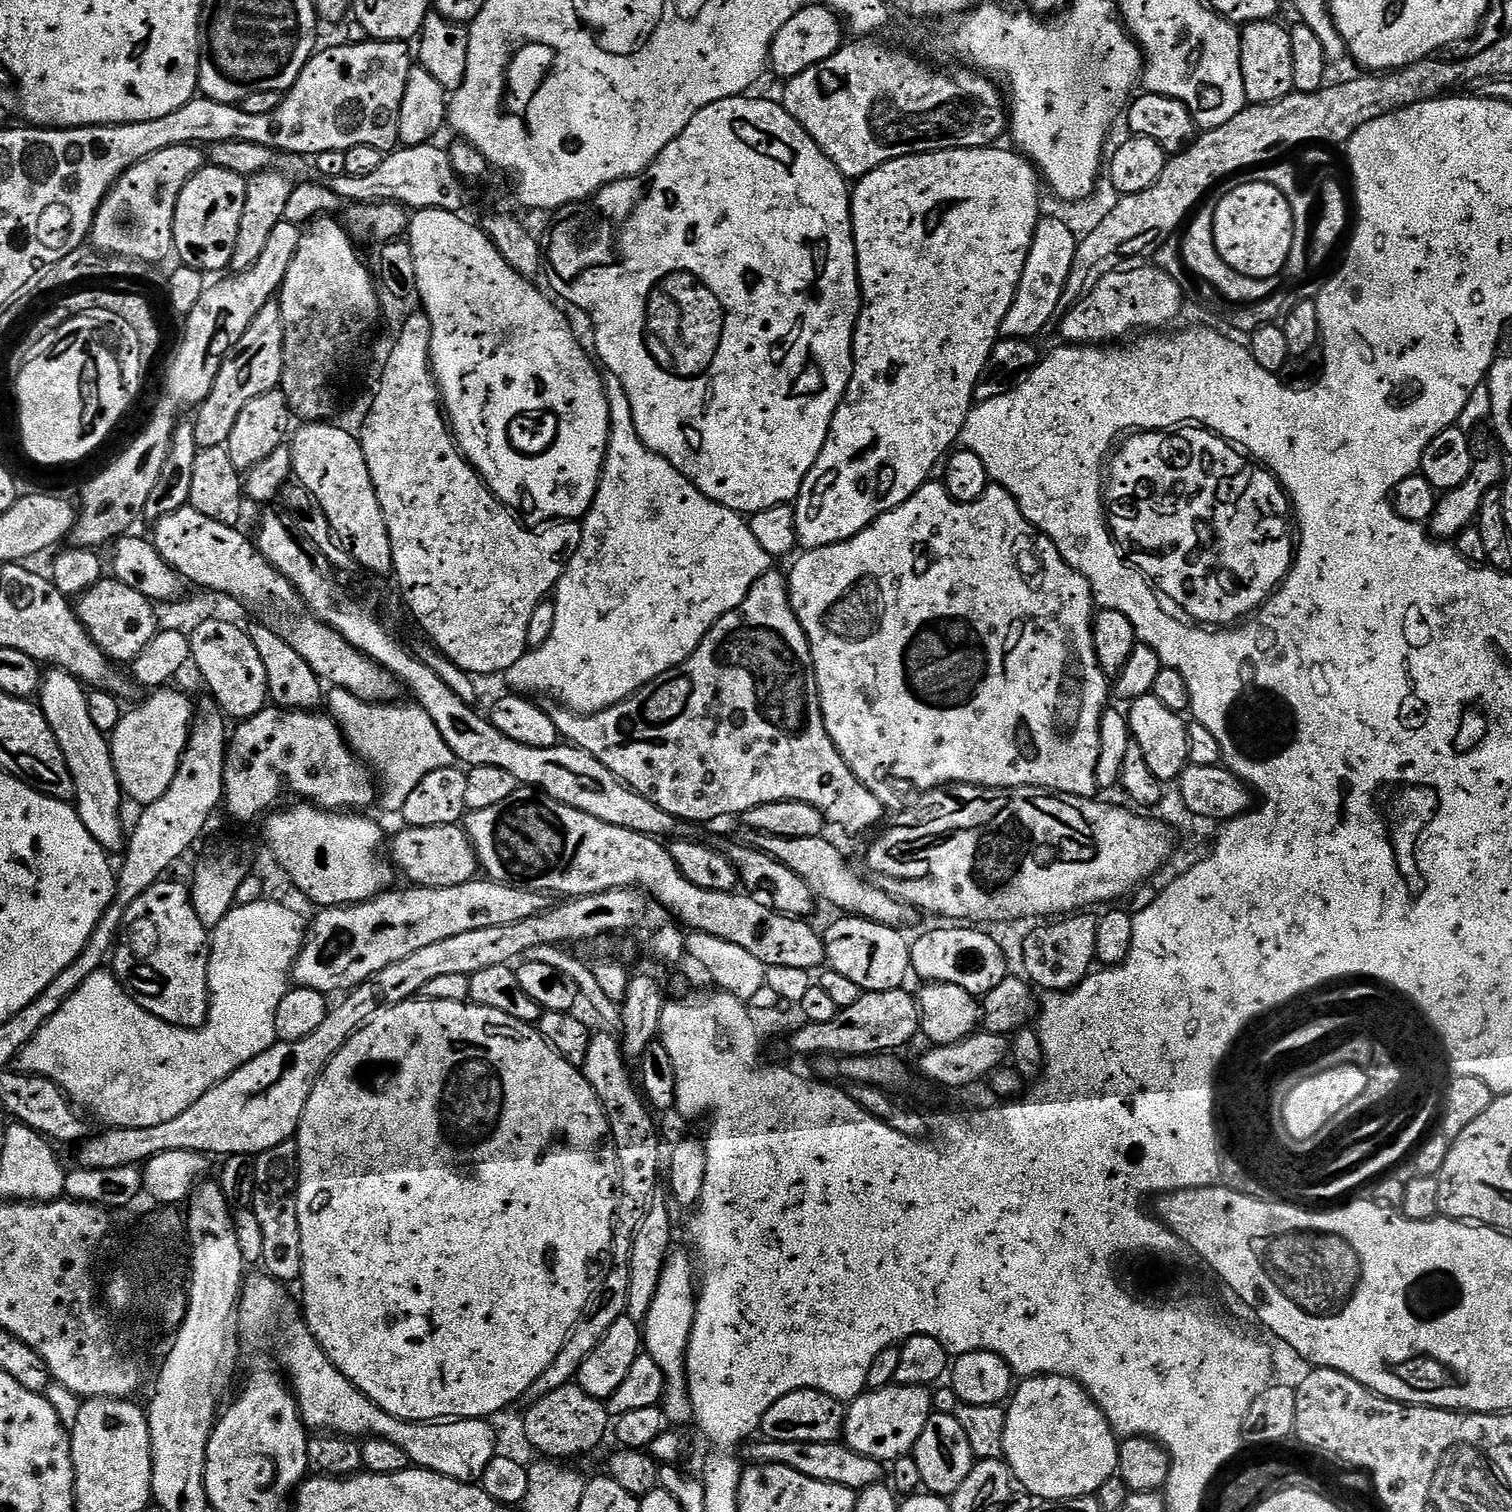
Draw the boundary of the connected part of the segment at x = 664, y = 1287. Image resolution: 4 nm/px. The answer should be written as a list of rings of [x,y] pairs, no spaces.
[[[672,1250],[668,1254],[657,1294],[650,1306],[647,1319],[642,1323],[642,1344],[658,1364],[667,1380],[662,1407],[669,1425],[693,1423],[692,1403],[688,1397],[688,1343],[696,1317],[697,1285],[694,1283],[694,1260],[691,1255]]]

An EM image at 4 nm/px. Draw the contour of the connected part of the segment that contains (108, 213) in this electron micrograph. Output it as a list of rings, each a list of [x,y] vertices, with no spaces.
[[[195,144],[170,146],[147,156],[127,172],[108,191],[108,197],[100,204],[92,223],[90,240],[95,251],[110,256],[125,256],[144,264],[159,265],[174,249],[174,210],[178,194],[186,182],[205,167],[206,156]]]

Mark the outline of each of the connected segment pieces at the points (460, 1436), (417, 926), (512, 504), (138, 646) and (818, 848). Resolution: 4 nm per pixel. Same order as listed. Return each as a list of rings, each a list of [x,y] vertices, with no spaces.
[[[249,1275],[240,1292],[240,1327],[238,1335],[245,1345],[252,1348],[269,1348],[276,1355],[279,1367],[286,1373],[290,1387],[300,1408],[304,1427],[320,1434],[335,1434],[349,1438],[375,1438],[394,1442],[406,1450],[417,1468],[437,1472],[463,1484],[480,1482],[492,1459],[498,1455],[496,1432],[487,1419],[454,1420],[447,1422],[421,1422],[399,1420],[386,1414],[364,1392],[360,1392],[326,1358],[322,1346],[314,1338],[302,1319],[301,1309],[288,1297],[283,1283],[273,1276]]]
[[[473,878],[462,886],[445,888],[404,887],[408,888],[401,892],[382,892],[362,904],[320,908],[317,916],[307,925],[304,944],[292,965],[291,979],[302,988],[313,988],[325,994],[347,994],[378,974],[378,970],[386,970],[386,966],[402,962],[402,958],[410,958],[414,950],[423,950],[433,942],[442,942],[442,938],[454,938],[454,934],[467,934],[470,930],[486,930],[486,926],[510,926],[514,922],[526,922],[526,918],[540,916],[550,907],[549,897],[545,893],[522,890],[487,878]]]
[[[421,208],[411,213],[406,233],[408,245],[414,254],[414,271],[418,278],[416,295],[419,303],[424,303],[422,311],[432,327],[432,373],[436,375],[436,387],[440,389],[442,407],[452,435],[456,437],[456,444],[464,457],[484,479],[484,484],[513,513],[521,517],[529,516],[532,520],[548,520],[544,522],[579,521],[588,515],[588,509],[592,507],[592,499],[600,485],[600,472],[604,469],[604,455],[608,452],[610,410],[605,377],[596,373],[597,365],[593,357],[584,353],[584,348],[580,345],[579,338],[572,333],[567,318],[556,309],[557,301],[543,287],[535,288],[532,285],[535,283],[529,277],[518,274],[518,270],[514,270],[514,266],[510,266],[510,262],[506,262],[506,258],[498,254],[498,246],[494,246],[483,227],[476,225],[475,228],[470,221],[463,220],[464,218],[459,212]]]
[[[101,578],[92,588],[86,589],[79,597],[75,610],[92,641],[113,662],[137,660],[158,631],[155,612],[157,609],[153,601],[138,594],[138,590],[130,590],[130,586],[115,578]]]
[[[765,832],[753,835],[750,840],[751,847],[759,852],[765,852],[770,858],[782,862],[806,886],[810,886],[813,897],[826,900],[836,908],[841,908],[841,913],[849,916],[862,916],[867,920],[878,922],[882,926],[907,929],[907,924],[916,924],[922,919],[921,913],[910,904],[888,895],[879,887],[871,888],[854,869],[848,865],[848,860],[827,840],[827,835],[821,834],[814,838],[778,838]]]

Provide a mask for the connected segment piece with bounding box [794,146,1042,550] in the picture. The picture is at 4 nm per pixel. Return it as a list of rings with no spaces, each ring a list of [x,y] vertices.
[[[989,146],[987,148],[951,148],[950,150],[942,150],[941,152],[923,152],[917,156],[903,156],[897,160],[880,164],[874,170],[870,170],[870,174],[859,177],[851,189],[852,233],[854,234],[854,242],[856,243],[856,269],[860,275],[860,299],[862,301],[860,316],[856,319],[856,333],[852,339],[852,377],[850,378],[850,386],[846,390],[846,394],[842,398],[842,402],[838,406],[838,410],[832,419],[830,434],[826,438],[826,446],[822,446],[822,454],[818,454],[818,462],[814,462],[810,474],[806,474],[806,478],[800,487],[800,492],[794,501],[794,507],[796,509],[796,543],[801,549],[811,550],[814,548],[825,548],[831,544],[837,544],[843,540],[854,538],[863,528],[869,528],[878,517],[886,514],[890,510],[894,510],[899,504],[911,498],[923,484],[929,483],[931,476],[928,475],[930,475],[935,468],[937,471],[938,465],[949,455],[950,449],[953,447],[951,444],[953,443],[955,445],[960,439],[962,426],[966,422],[969,414],[972,413],[974,407],[975,384],[978,383],[981,376],[983,376],[983,367],[986,366],[988,359],[991,358],[991,350],[995,347],[1000,336],[1000,327],[1006,318],[1006,310],[1010,310],[1010,306],[1014,302],[1016,287],[1022,278],[1022,270],[1026,266],[1026,258],[1030,254],[1032,239],[1036,233],[1038,222],[1042,218],[1042,211],[1040,212],[1040,184],[1042,188],[1042,177],[1036,165],[1019,151],[1013,150],[1011,147],[1008,147],[1009,149],[1000,147],[1001,146]]]

